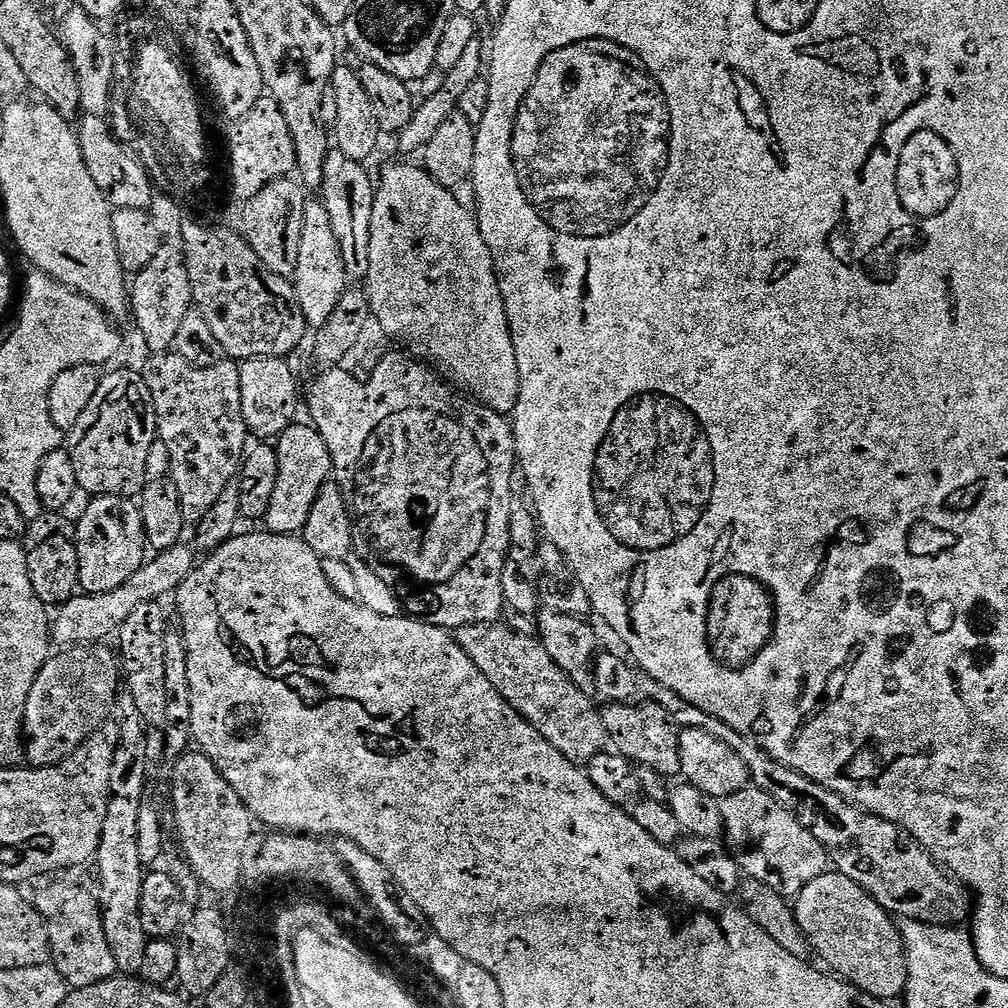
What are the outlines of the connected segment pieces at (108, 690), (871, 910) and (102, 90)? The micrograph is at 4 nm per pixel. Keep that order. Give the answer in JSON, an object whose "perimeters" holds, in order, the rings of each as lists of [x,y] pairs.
{"perimeters":[[[[107,643],[89,644],[87,646],[68,646],[57,654],[49,655],[42,666],[38,678],[30,690],[25,712],[27,763],[34,768],[50,767],[62,763],[69,756],[79,751],[92,734],[109,722],[104,719],[111,701],[121,695],[122,660],[108,649]]],[[[832,870],[820,877],[815,884],[811,884],[809,888],[804,889],[802,893],[802,901],[804,900],[804,916],[802,912],[802,926],[806,931],[807,939],[810,944],[816,947],[817,952],[829,964],[831,971],[835,973],[839,979],[847,982],[853,989],[866,993],[867,996],[873,996],[875,1000],[891,1002],[895,996],[903,997],[908,987],[908,954],[906,951],[906,943],[901,935],[901,929],[898,927],[897,921],[893,919],[888,911],[876,901],[875,898],[862,886],[858,886],[858,882],[854,882],[850,878],[846,878],[840,871]]],[[[76,4],[64,11],[58,24],[59,38],[64,43],[78,75],[81,111],[90,116],[105,117],[109,113],[117,45],[113,41],[106,42],[104,26],[89,15],[83,5]]]]}

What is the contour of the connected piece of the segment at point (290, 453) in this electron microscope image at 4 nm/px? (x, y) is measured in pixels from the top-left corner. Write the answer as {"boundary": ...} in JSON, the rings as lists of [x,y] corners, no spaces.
{"boundary":[[[290,427],[278,437],[280,449],[276,452],[276,460],[280,463],[280,468],[278,467],[276,472],[276,486],[267,501],[269,504],[266,528],[269,532],[303,533],[320,491],[329,483],[331,476],[328,475],[334,472],[331,450],[323,442],[300,444],[298,428]]]}

